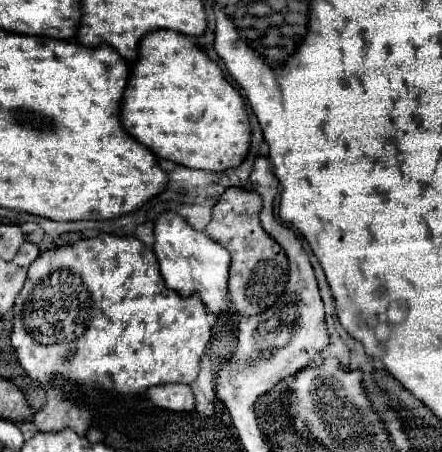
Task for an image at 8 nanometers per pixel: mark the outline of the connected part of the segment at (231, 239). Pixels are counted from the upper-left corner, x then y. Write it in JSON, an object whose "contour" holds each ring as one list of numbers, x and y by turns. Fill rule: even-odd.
{"contour":[[232,186,214,204,212,220,206,226,206,234,232,256,228,292,232,306,240,316,256,316,270,308,282,296,288,282,288,256,284,248,260,226,260,210,262,198,258,192]]}

